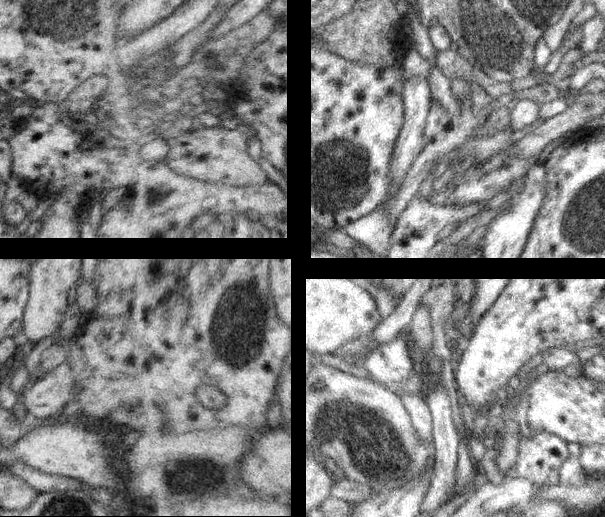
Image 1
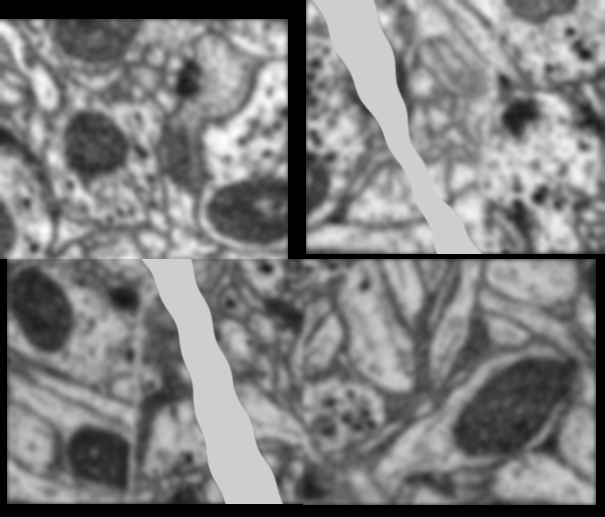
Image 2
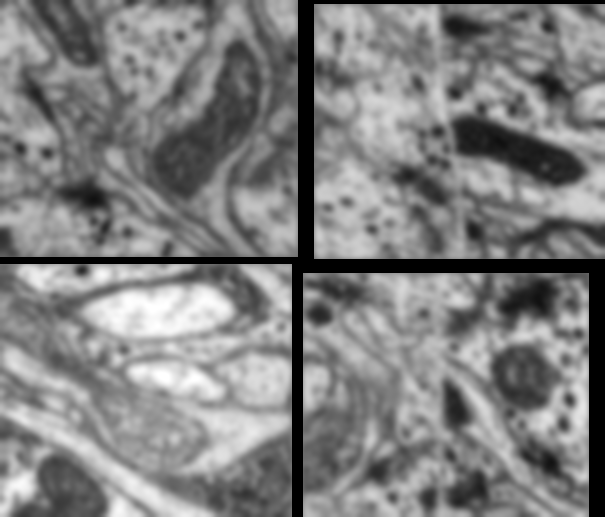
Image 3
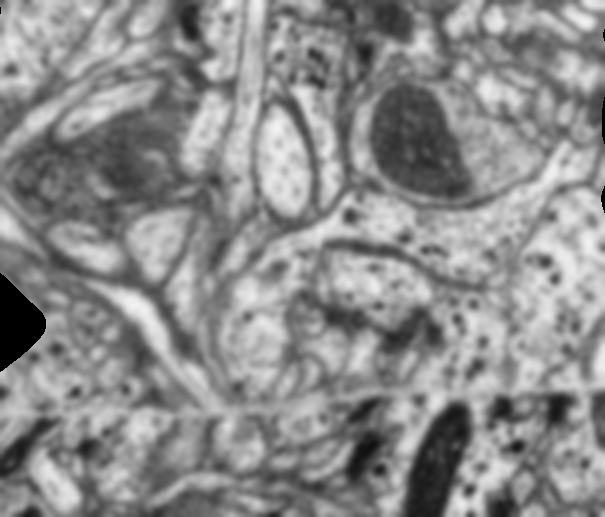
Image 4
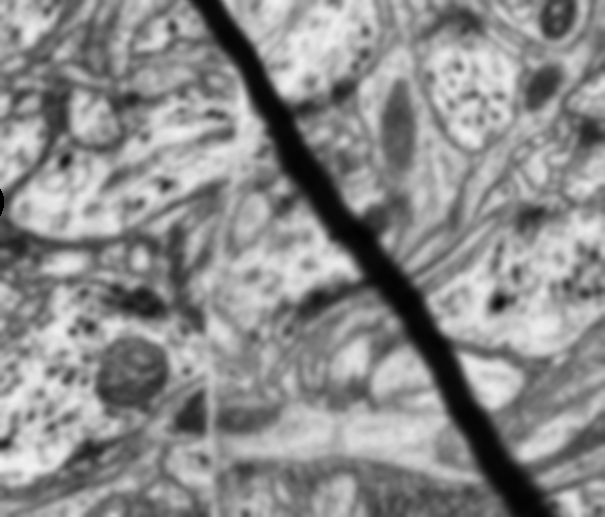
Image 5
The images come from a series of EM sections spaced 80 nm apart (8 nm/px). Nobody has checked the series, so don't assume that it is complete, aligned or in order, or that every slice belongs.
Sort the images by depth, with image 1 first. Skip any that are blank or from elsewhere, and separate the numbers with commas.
1, 2, 4, 3, 5

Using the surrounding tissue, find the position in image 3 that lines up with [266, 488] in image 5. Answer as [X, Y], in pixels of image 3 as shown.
[386, 470]

